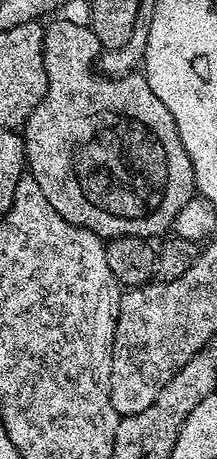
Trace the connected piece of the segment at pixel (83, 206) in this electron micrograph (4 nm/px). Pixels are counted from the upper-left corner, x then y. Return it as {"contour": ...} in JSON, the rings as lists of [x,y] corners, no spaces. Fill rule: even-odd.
{"contour":[[[60,18],[45,31],[44,60],[48,92],[22,127],[31,173],[58,216],[75,226],[93,230],[100,238],[113,240],[130,237],[131,230],[158,230],[162,236],[167,235],[173,229],[168,218],[174,221],[197,193],[196,177],[190,156],[178,136],[174,116],[170,116],[162,100],[156,102],[158,96],[152,98],[154,94],[148,94],[148,79],[136,72],[124,76],[124,90],[120,90],[120,110],[116,110],[116,118],[112,118],[112,114],[104,114],[104,110],[96,110],[96,114],[76,114],[76,126],[84,122],[84,126],[76,130],[80,138],[72,138],[72,134],[68,134],[72,118],[68,118],[68,110],[64,110],[64,82],[88,78],[88,62],[96,66],[99,52],[99,40],[87,25],[80,26],[68,18]]]}

